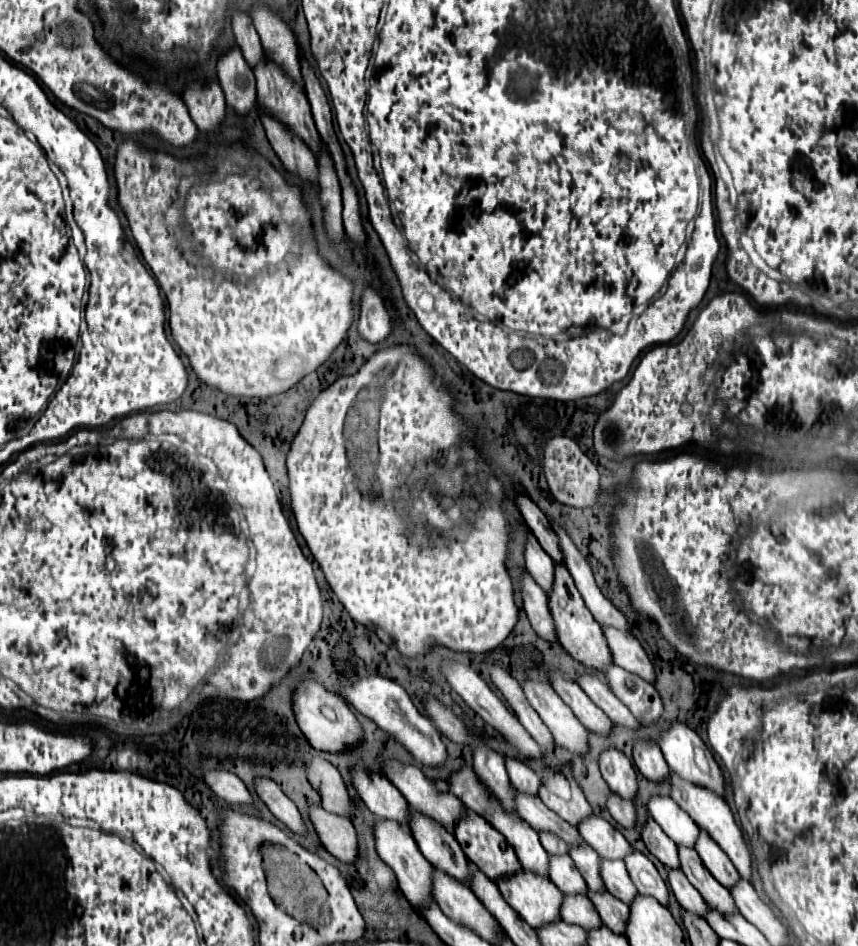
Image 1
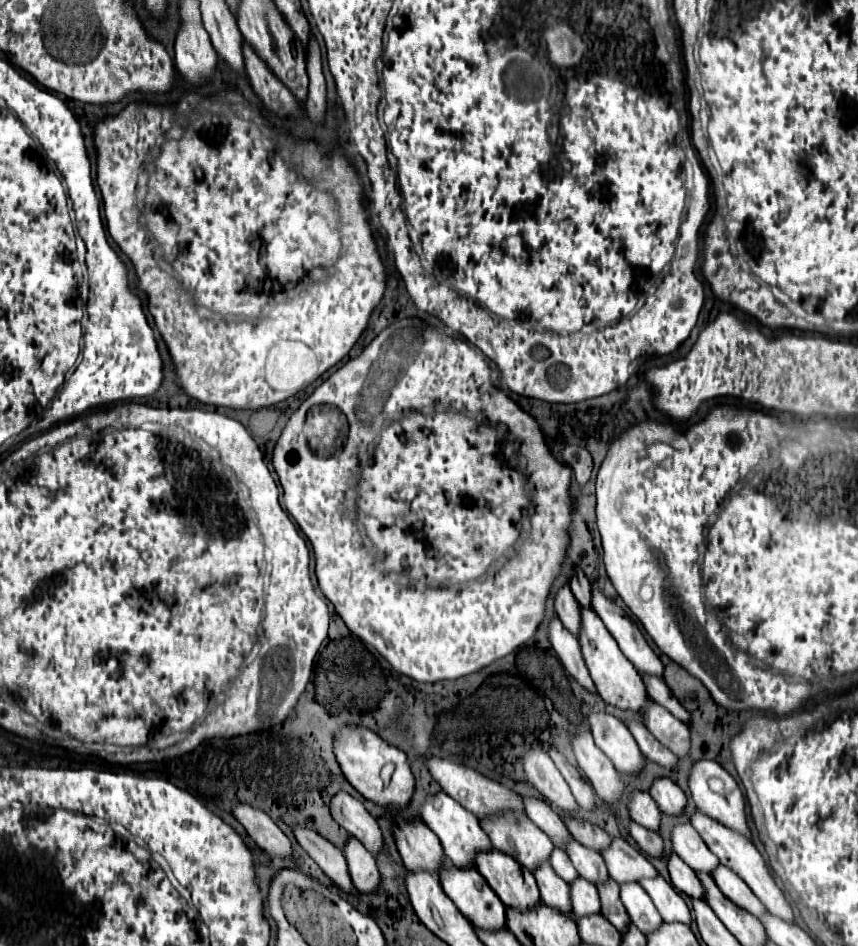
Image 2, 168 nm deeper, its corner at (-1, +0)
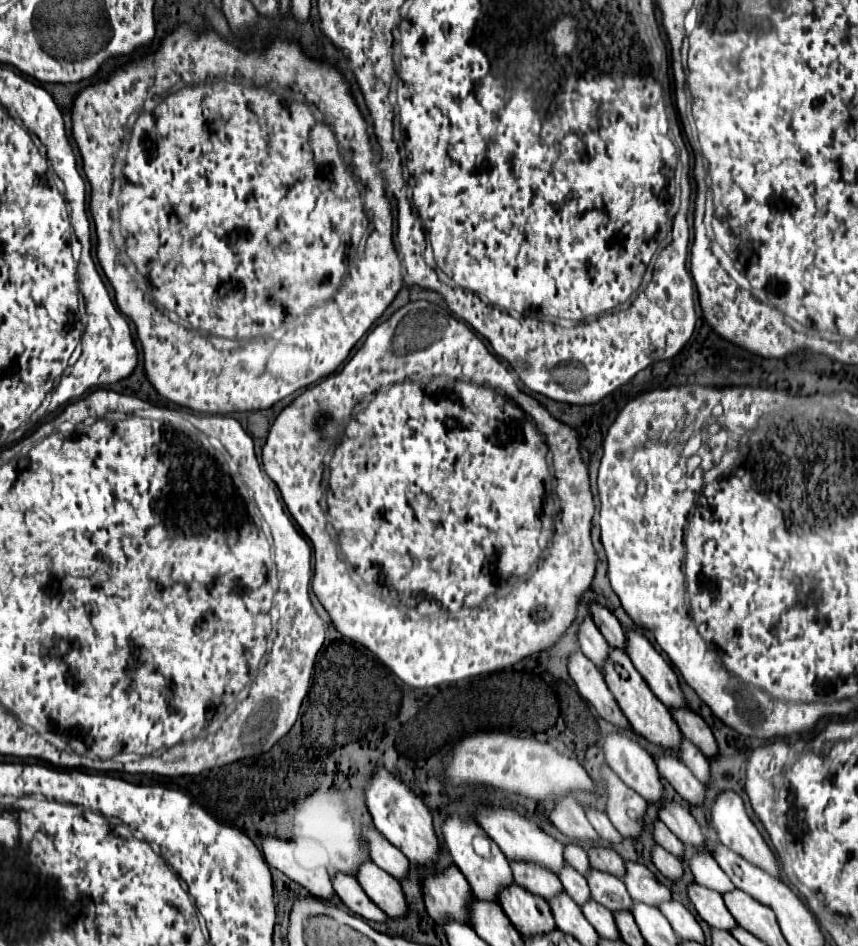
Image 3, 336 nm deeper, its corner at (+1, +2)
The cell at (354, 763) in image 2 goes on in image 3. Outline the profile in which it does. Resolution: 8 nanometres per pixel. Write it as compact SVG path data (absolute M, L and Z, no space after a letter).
M377 769L375 777L371 777L367 789L365 789L365 799L369 813L373 817L373 823L377 825L377 831L387 837L389 843L393 843L405 857L419 865L435 865L439 859L439 839L433 829L433 817L423 805L421 797L415 795L405 783L401 783L399 777L391 775L387 769Z

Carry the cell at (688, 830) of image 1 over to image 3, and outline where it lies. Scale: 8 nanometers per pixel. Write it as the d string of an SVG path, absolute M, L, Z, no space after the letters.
M697 851L689 859L689 867L695 875L695 881L707 889L713 889L721 895L729 893L735 889L731 879L723 873L723 869L717 865L717 861L707 853L707 851Z

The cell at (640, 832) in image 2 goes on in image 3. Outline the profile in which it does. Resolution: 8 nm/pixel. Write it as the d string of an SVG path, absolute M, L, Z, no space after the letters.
M657 845L653 849L653 863L667 879L673 879L673 881L681 879L683 873L685 873L683 871L683 863L677 857L673 857L671 853L667 853L661 845Z

